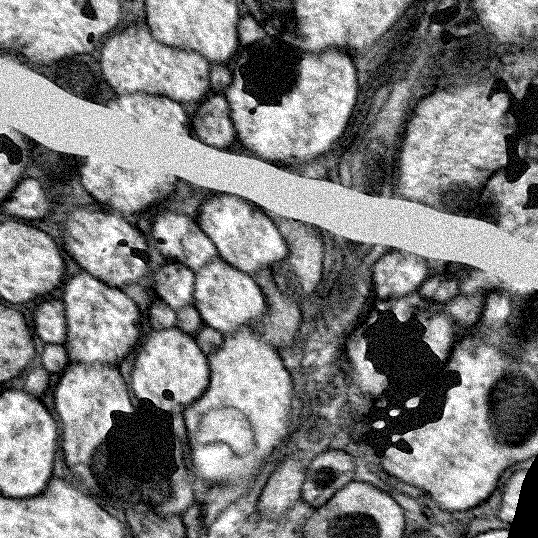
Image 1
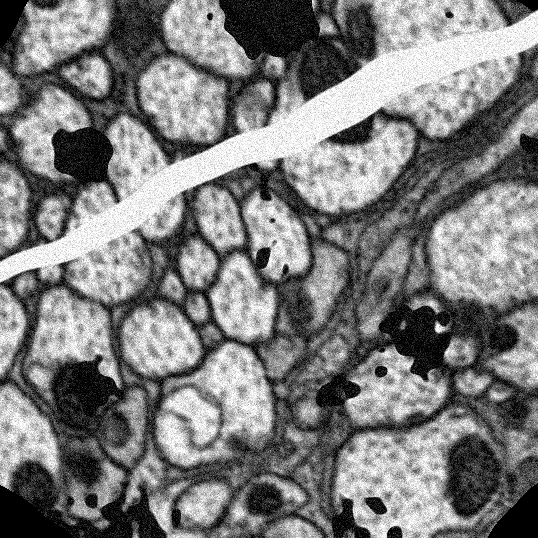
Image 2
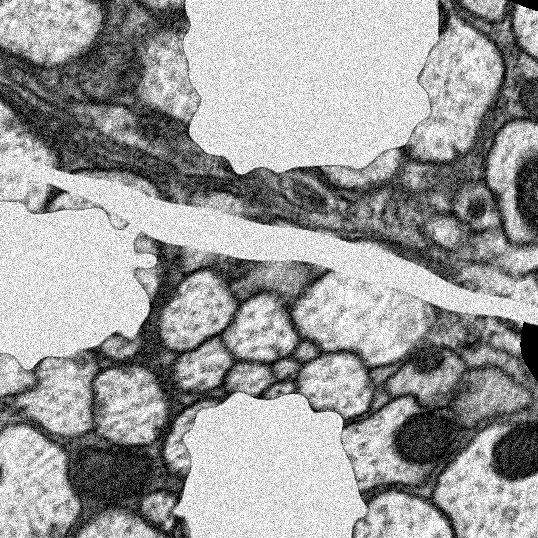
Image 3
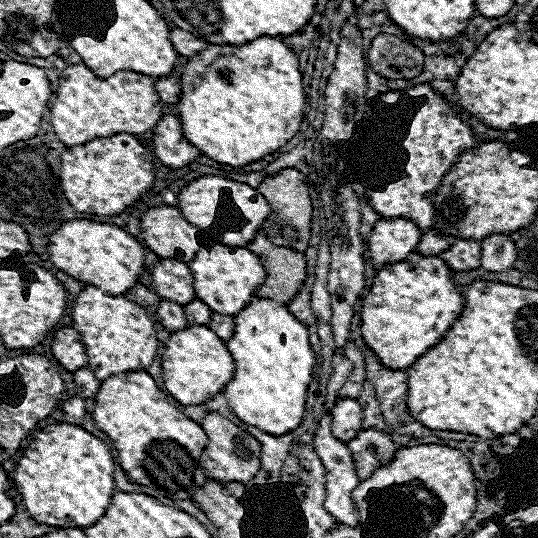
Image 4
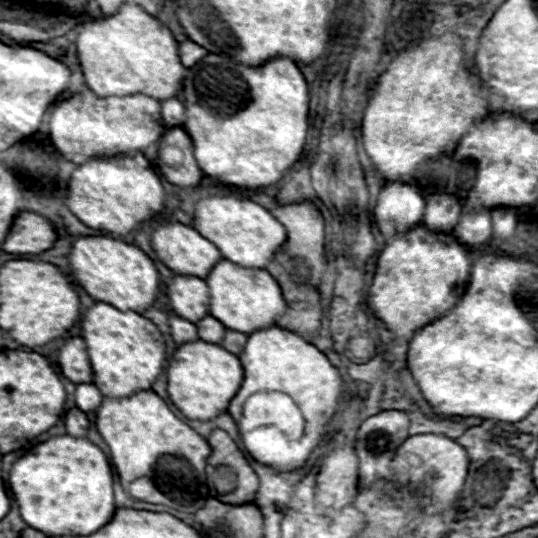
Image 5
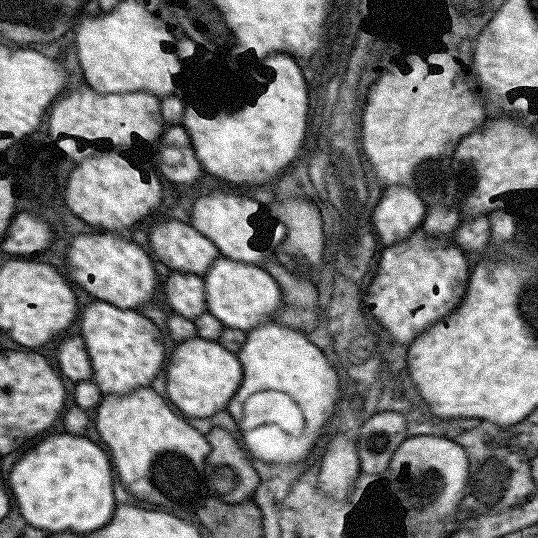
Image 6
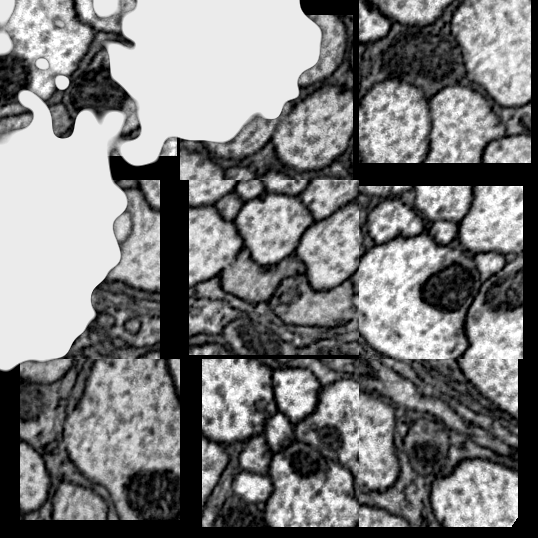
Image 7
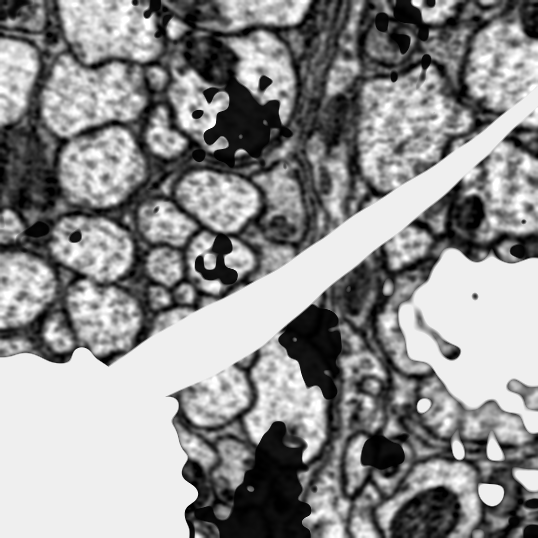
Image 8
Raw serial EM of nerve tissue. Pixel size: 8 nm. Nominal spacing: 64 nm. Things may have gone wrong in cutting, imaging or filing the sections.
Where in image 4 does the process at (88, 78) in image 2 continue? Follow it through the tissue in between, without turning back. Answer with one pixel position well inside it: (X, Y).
(9, 241)

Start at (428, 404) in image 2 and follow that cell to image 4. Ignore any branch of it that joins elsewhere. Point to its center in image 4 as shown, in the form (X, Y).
(414, 303)

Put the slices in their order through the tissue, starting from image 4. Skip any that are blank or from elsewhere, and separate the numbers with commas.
4, 3, 8, 7, 1, 6, 5, 2

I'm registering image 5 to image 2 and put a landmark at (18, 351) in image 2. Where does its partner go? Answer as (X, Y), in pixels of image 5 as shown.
(112, 482)

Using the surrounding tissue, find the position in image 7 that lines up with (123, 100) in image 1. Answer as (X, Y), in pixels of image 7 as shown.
(419, 106)

